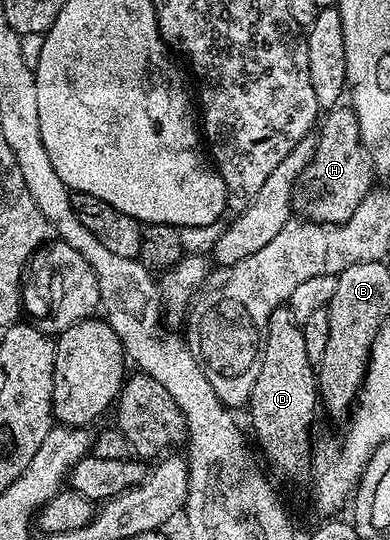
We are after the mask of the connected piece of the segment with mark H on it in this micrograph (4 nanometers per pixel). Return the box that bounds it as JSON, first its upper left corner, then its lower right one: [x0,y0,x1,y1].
[300,106,372,224]

